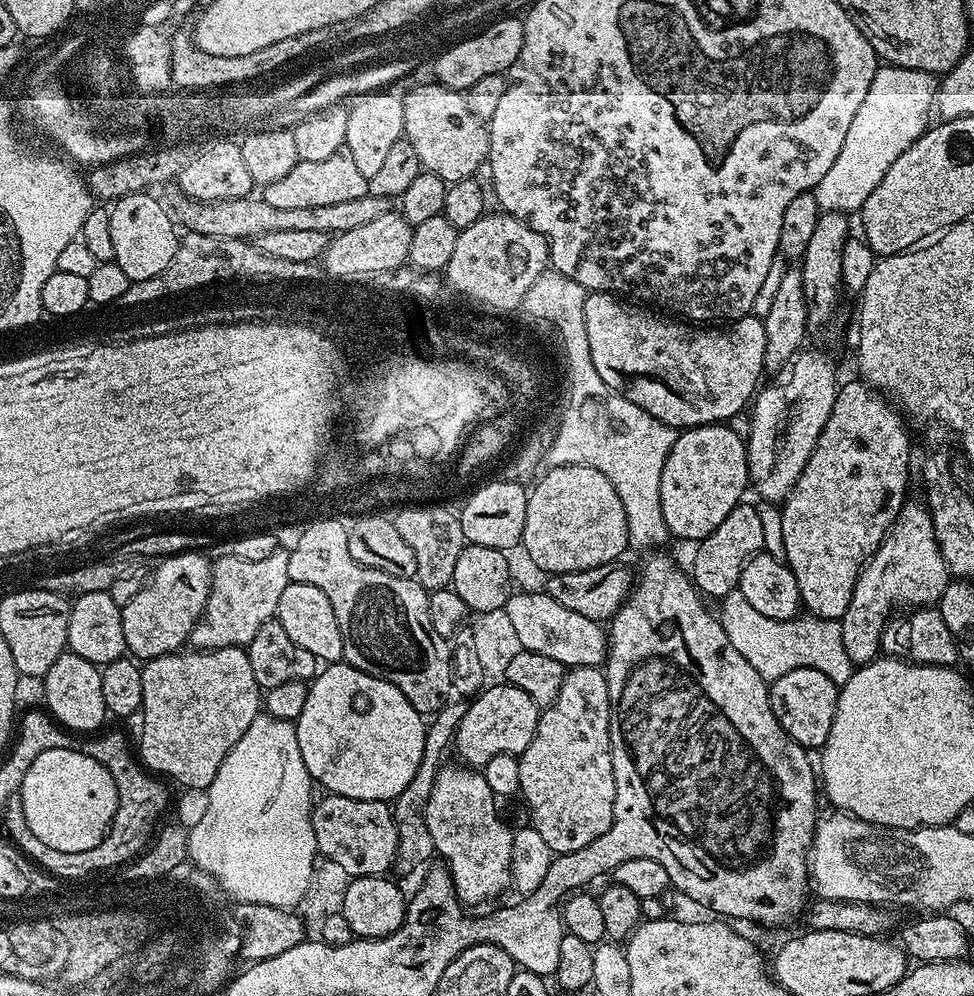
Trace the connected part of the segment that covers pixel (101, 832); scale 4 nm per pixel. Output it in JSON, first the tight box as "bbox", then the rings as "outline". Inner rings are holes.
{"bbox":[18,748,120,854],"outline":[[[51,748],[38,754],[38,758],[34,758],[30,765],[30,770],[26,770],[26,778],[22,778],[18,795],[22,798],[26,826],[34,830],[38,842],[46,842],[50,850],[62,850],[66,854],[94,850],[94,846],[98,846],[98,842],[102,842],[102,838],[108,833],[108,827],[120,804],[120,795],[116,792],[109,765],[104,760],[95,760],[69,748]]]}

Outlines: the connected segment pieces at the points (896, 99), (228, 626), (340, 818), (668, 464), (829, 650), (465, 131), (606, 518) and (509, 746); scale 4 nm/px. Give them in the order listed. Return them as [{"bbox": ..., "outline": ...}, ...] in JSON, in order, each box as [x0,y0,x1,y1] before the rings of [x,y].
[{"bbox":[814,67,938,213],"outline":[[[877,67],[874,82],[870,82],[870,90],[866,90],[866,98],[862,106],[858,106],[854,122],[850,122],[842,151],[814,190],[821,212],[859,213],[874,186],[886,178],[886,170],[890,170],[894,158],[898,158],[898,154],[909,148],[929,127],[928,115],[931,117],[934,112],[937,87],[938,80],[933,73]]]},{"bbox":[190,550,290,649],"outline":[[[278,550],[270,554],[270,558],[262,558],[262,562],[246,562],[242,558],[228,554],[225,560],[216,560],[212,566],[212,585],[204,613],[200,615],[199,624],[192,627],[190,644],[193,649],[238,648],[246,646],[258,634],[258,626],[273,619],[278,606],[278,598],[282,598],[282,590],[290,583],[288,579],[288,552]]]},{"bbox":[312,794,398,876],"outline":[[[324,794],[312,805],[312,829],[316,851],[353,876],[383,876],[393,871],[398,850],[398,830],[393,805],[382,800],[359,800]]]},{"bbox":[660,423,749,542],"outline":[[[727,423],[703,424],[700,428],[685,428],[679,433],[662,466],[662,482],[660,483],[660,497],[662,498],[662,518],[666,518],[669,537],[680,540],[699,542],[714,530],[745,499],[744,491],[749,491],[748,478],[748,445],[745,437],[740,436],[734,429],[728,428]]]},{"bbox":[718,590,854,686],"outline":[[[739,590],[726,594],[719,604],[718,619],[722,630],[726,630],[726,638],[730,638],[734,650],[738,650],[738,654],[742,654],[742,658],[746,658],[746,662],[750,662],[764,680],[777,680],[782,678],[782,674],[790,674],[790,670],[799,668],[822,670],[822,674],[829,676],[837,686],[852,677],[854,666],[842,642],[839,620],[821,620],[811,614],[790,620],[766,618],[766,614],[758,614],[758,610],[742,598]]]},{"bbox":[403,82,488,185],"outline":[[[439,82],[420,84],[408,93],[403,93],[404,102],[404,136],[414,146],[420,159],[421,169],[432,172],[442,178],[445,184],[450,185],[459,180],[470,180],[477,175],[479,168],[485,167],[488,159],[488,129],[485,121],[478,119],[470,110],[463,91],[446,88]]]},{"bbox":[522,464,628,574],"outline":[[[573,464],[547,471],[531,485],[526,502],[522,542],[534,562],[549,574],[617,563],[628,548],[628,527],[622,498],[610,486],[610,478],[590,466]]]},{"bbox":[454,683,542,770],"outline":[[[499,683],[493,688],[485,687],[465,707],[456,731],[454,752],[461,756],[457,757],[465,765],[477,770],[483,769],[485,767],[483,764],[488,764],[499,756],[519,757],[520,753],[526,750],[526,746],[530,746],[534,730],[540,721],[542,710],[536,705],[534,698],[530,698],[530,694],[518,690],[518,686],[513,684]]]}]

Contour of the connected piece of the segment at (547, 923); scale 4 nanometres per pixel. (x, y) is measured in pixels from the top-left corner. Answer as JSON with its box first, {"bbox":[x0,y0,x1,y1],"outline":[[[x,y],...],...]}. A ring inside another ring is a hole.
{"bbox":[496,883,566,978],"outline":[[[539,883],[532,890],[517,902],[516,908],[504,906],[504,920],[496,920],[496,938],[500,940],[500,948],[512,956],[517,969],[552,978],[558,970],[558,954],[566,934],[563,915],[552,916],[552,908],[559,909],[562,901]]]}

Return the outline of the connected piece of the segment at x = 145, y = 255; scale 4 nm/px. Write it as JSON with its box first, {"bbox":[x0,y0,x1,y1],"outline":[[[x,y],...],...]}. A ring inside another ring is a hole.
{"bbox":[108,191,180,282],"outline":[[[143,191],[123,196],[111,205],[108,213],[110,234],[114,237],[114,262],[122,266],[122,271],[130,282],[162,274],[162,270],[166,270],[166,266],[174,262],[174,254],[180,245],[177,225],[169,209],[167,212],[154,197],[148,195],[152,194]]]}

